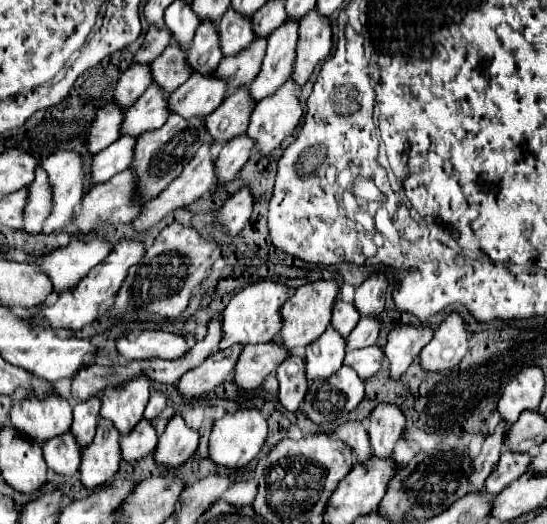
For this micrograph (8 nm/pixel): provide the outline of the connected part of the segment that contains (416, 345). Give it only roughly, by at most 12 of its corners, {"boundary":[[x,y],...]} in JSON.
{"boundary":[[398,324],[384,354],[394,380],[432,340],[428,324]]}

